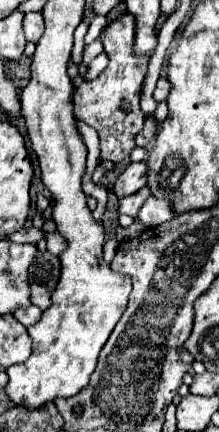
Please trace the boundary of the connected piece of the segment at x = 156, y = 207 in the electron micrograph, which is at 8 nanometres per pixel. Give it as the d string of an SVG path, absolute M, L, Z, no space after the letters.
M149 197L139 211L139 219L143 221L145 227L155 227L161 225L165 221L175 219L175 213L171 209L171 203L167 199L157 199L157 197Z

